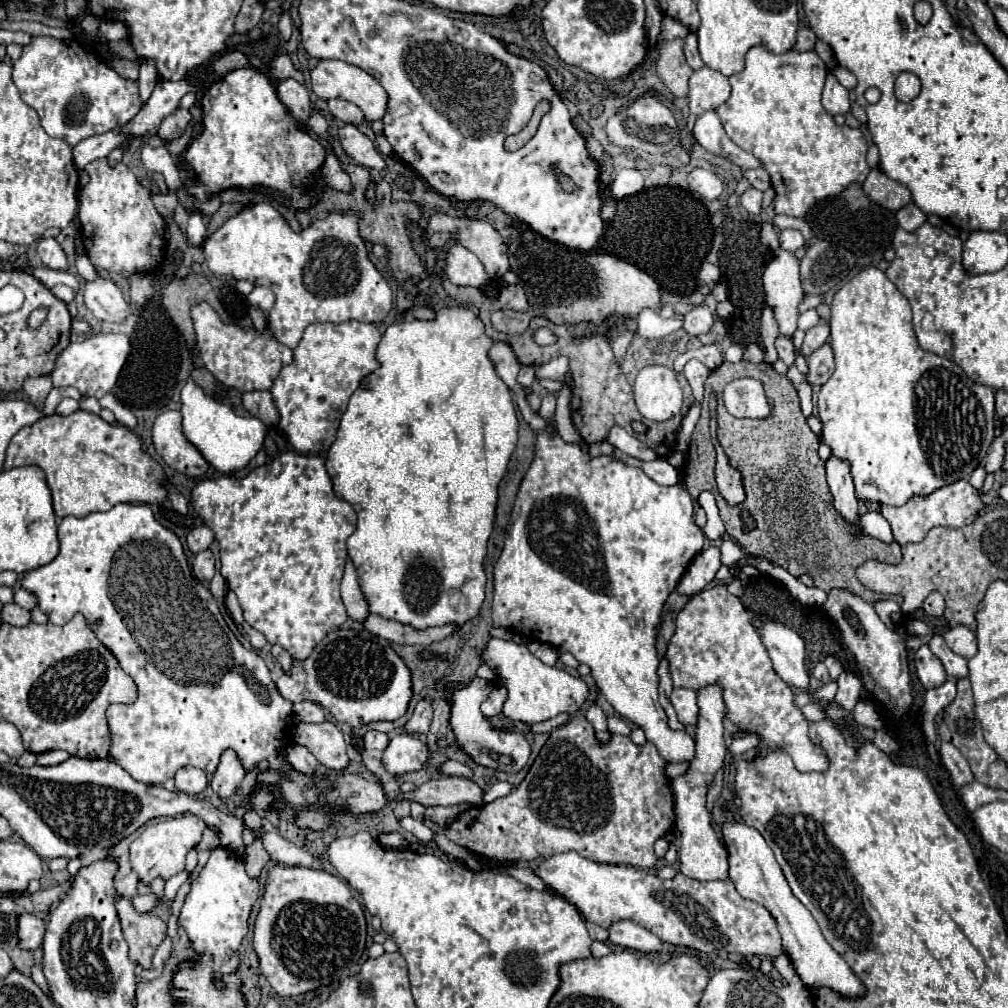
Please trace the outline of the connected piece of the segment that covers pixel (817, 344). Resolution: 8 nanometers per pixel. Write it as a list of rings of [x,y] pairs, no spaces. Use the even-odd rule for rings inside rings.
[[[821,319],[815,327],[811,327],[811,329],[805,331],[805,341],[803,341],[803,345],[801,345],[801,351],[803,351],[803,355],[807,357],[807,355],[811,355],[813,351],[821,349],[827,341],[829,341],[829,323]]]

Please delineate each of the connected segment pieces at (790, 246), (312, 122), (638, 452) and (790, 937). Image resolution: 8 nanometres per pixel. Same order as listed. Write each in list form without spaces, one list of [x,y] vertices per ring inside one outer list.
[[[783,229],[779,233],[779,241],[781,241],[781,249],[785,249],[785,251],[797,251],[805,243],[803,235],[799,231],[795,231],[795,229]]]
[[[315,113],[315,115],[311,115],[311,119],[307,121],[307,127],[309,129],[313,129],[315,133],[319,133],[323,139],[327,139],[327,121],[325,121],[325,117],[323,115],[319,115],[319,113]]]
[[[613,425],[611,431],[609,431],[609,437],[607,441],[617,447],[619,451],[623,451],[625,455],[629,457],[637,457],[637,459],[643,459],[643,461],[651,461],[651,459],[657,459],[657,453],[647,447],[643,441],[639,441],[637,437],[633,437],[631,433],[627,433],[623,427],[619,425]]]
[[[725,823],[723,843],[729,851],[729,879],[735,883],[735,889],[743,899],[761,903],[777,919],[779,933],[783,937],[783,951],[793,961],[793,967],[801,981],[807,987],[831,987],[833,991],[847,997],[863,995],[863,983],[853,975],[843,957],[825,941],[809,909],[791,893],[773,851],[761,833],[753,827],[747,827],[745,823]]]

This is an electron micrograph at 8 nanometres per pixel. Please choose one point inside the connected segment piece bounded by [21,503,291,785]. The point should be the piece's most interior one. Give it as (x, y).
(200, 691)

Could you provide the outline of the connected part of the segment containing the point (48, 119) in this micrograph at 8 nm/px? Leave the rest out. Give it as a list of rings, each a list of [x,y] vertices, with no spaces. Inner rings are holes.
[[[33,37],[31,45],[23,47],[21,57],[13,63],[13,81],[19,87],[21,99],[39,113],[45,133],[67,141],[71,147],[81,139],[125,125],[141,108],[137,83],[119,77],[77,41]]]

